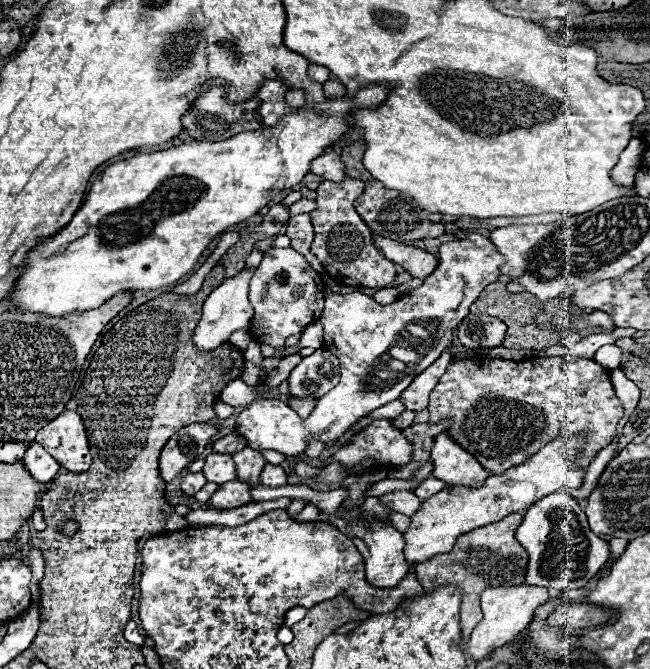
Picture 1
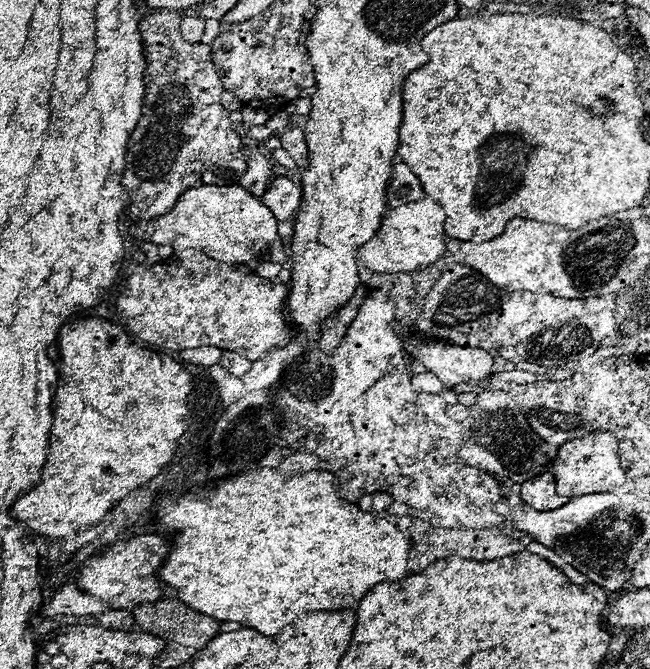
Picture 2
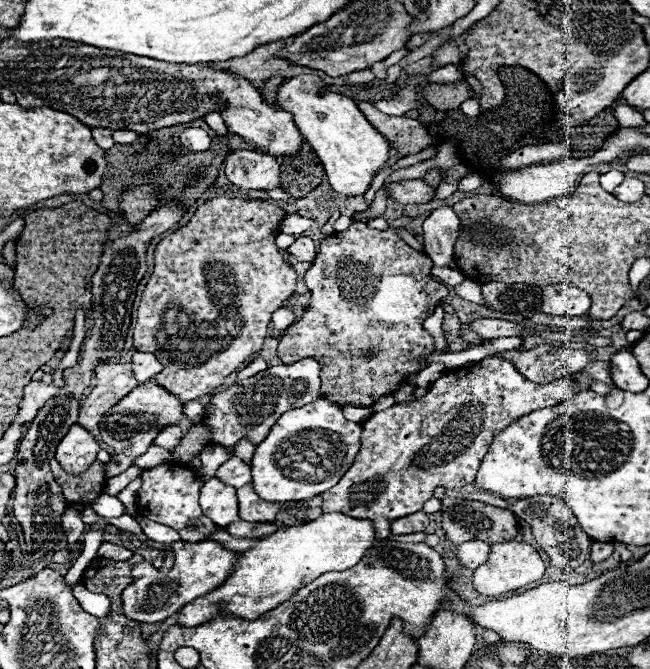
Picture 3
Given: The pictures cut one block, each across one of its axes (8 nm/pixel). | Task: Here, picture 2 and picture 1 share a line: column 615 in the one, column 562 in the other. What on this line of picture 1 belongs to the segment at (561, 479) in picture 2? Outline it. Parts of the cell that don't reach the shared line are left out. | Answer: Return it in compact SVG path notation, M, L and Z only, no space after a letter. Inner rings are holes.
M564 434L540 448L538 454L524 460L522 464L506 470L498 476L488 476L484 486L466 488L466 486L448 486L436 496L424 500L424 508L412 516L412 524L404 532L406 548L404 556L408 562L424 562L436 554L446 554L456 544L458 536L476 530L480 526L494 524L508 514L524 512L540 498L554 494L564 488L580 488L584 482L586 468L580 466L580 454L586 444L586 438L580 434Z

